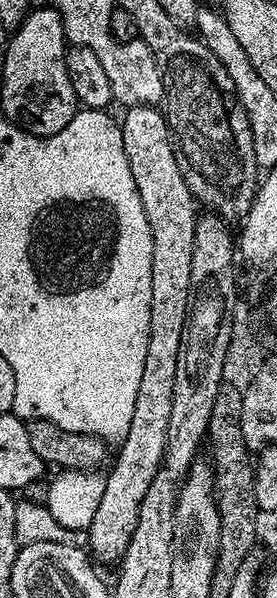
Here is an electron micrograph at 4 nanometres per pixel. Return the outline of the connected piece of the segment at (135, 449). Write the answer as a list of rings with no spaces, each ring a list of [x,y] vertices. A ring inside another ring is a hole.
[[[137,105],[128,108],[124,113],[127,114],[121,117],[121,128],[125,155],[129,159],[129,167],[141,195],[141,207],[145,207],[145,219],[149,219],[149,231],[153,235],[153,295],[149,299],[149,347],[145,347],[145,371],[141,371],[137,403],[133,403],[133,423],[129,423],[129,431],[118,446],[120,449],[115,457],[115,466],[112,467],[111,474],[108,472],[105,477],[105,491],[101,495],[97,515],[93,515],[93,523],[86,529],[90,556],[96,562],[112,563],[122,561],[129,547],[133,527],[137,527],[137,519],[141,515],[141,499],[145,499],[145,491],[149,491],[149,483],[153,483],[153,475],[157,475],[167,450],[165,435],[169,435],[169,414],[173,407],[177,347],[181,347],[181,331],[185,327],[185,315],[191,302],[189,274],[193,271],[193,231],[197,216],[197,202],[181,175],[177,149],[173,144],[171,131],[167,128],[166,116],[158,108],[149,105]]]

